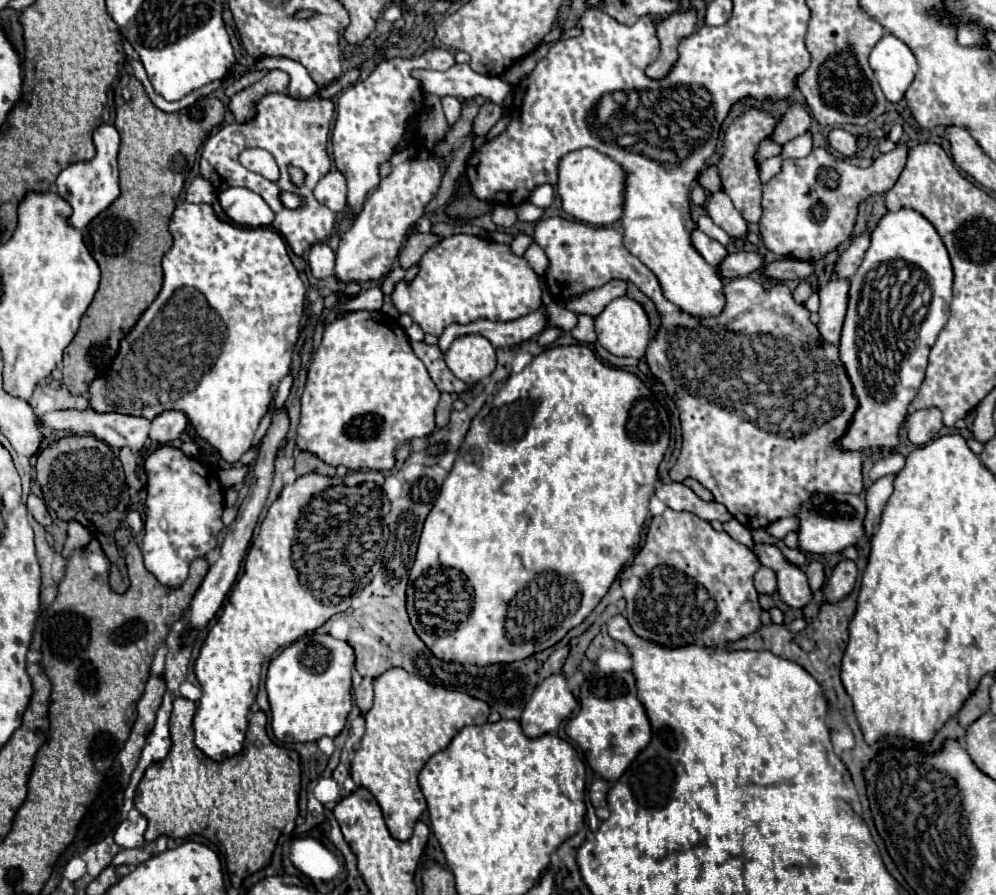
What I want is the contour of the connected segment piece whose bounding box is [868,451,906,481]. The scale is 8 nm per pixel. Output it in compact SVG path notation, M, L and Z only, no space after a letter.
M894 451L894 453L890 453L888 457L882 457L872 469L870 469L870 473L868 473L868 477L872 479L872 481L878 481L878 479L882 479L884 475L890 475L890 473L898 473L898 471L902 471L902 467L904 467L904 461L906 457L902 455L902 453L898 453L898 451Z

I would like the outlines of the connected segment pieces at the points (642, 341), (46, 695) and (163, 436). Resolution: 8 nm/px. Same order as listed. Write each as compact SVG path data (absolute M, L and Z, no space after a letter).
M618 297L596 317L596 335L608 353L642 359L650 343L650 323L640 303Z
M30 663L26 667L26 671L28 671L28 677L34 687L30 703L50 703L50 681L48 681L46 673L42 671L42 667L36 663Z
M164 411L156 419L152 419L152 429L150 429L150 439L156 445L166 445L182 435L186 429L188 419L180 411Z

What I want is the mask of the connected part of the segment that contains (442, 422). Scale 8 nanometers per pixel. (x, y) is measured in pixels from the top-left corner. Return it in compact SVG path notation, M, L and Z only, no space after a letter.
M442 393L440 403L438 403L438 407L436 407L436 425L438 425L438 427L446 427L446 425L448 425L450 411L452 411L452 395Z

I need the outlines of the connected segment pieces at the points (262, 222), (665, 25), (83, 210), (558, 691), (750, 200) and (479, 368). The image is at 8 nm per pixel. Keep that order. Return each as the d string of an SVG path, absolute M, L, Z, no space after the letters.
M230 187L220 193L220 203L226 215L242 227L270 227L274 211L254 191L246 187Z
M694 9L672 13L666 21L658 23L656 37L660 41L660 55L646 69L646 75L650 79L662 79L666 77L666 73L670 73L674 63L678 61L678 41L682 41L682 37L690 37L690 33L694 33L694 25L696 25Z
M100 125L94 135L94 147L96 147L96 155L90 161L80 161L74 163L70 167L66 167L60 175L58 175L58 195L62 195L64 199L70 201L74 213L70 217L70 223L76 229L84 229L90 219L94 219L98 213L102 213L118 195L118 165L116 165L116 155L118 155L118 145L120 145L120 135L114 129L114 125Z
M552 675L534 689L532 699L524 707L520 719L522 731L530 739L556 733L560 723L574 711L576 705L578 703L568 689L564 675Z
M748 107L740 117L736 117L730 127L724 133L722 141L722 155L716 163L718 175L722 179L722 191L732 199L734 207L742 213L742 217L748 223L758 223L762 215L762 183L758 175L758 163L756 163L756 151L760 141L768 139L778 125L778 117L774 117L770 111L762 111L758 107Z
M462 335L446 351L448 369L468 385L486 379L496 367L496 351L482 335Z

